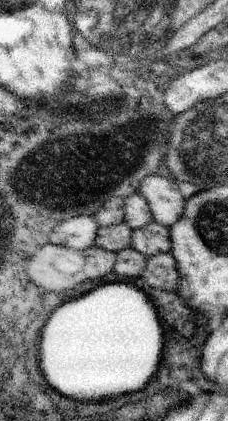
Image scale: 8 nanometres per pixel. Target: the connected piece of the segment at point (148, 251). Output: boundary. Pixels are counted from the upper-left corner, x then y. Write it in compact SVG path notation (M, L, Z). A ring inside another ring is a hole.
M152 221L142 229L132 232L129 247L141 253L146 259L168 253L172 249L170 230Z

